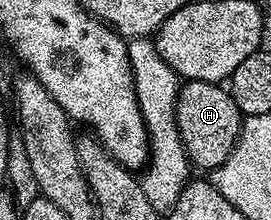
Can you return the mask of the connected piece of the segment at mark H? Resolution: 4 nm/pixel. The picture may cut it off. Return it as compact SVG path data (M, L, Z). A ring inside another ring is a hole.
M195 79L183 82L178 88L176 125L191 164L202 173L212 173L232 153L242 131L243 113L232 101L225 86Z

